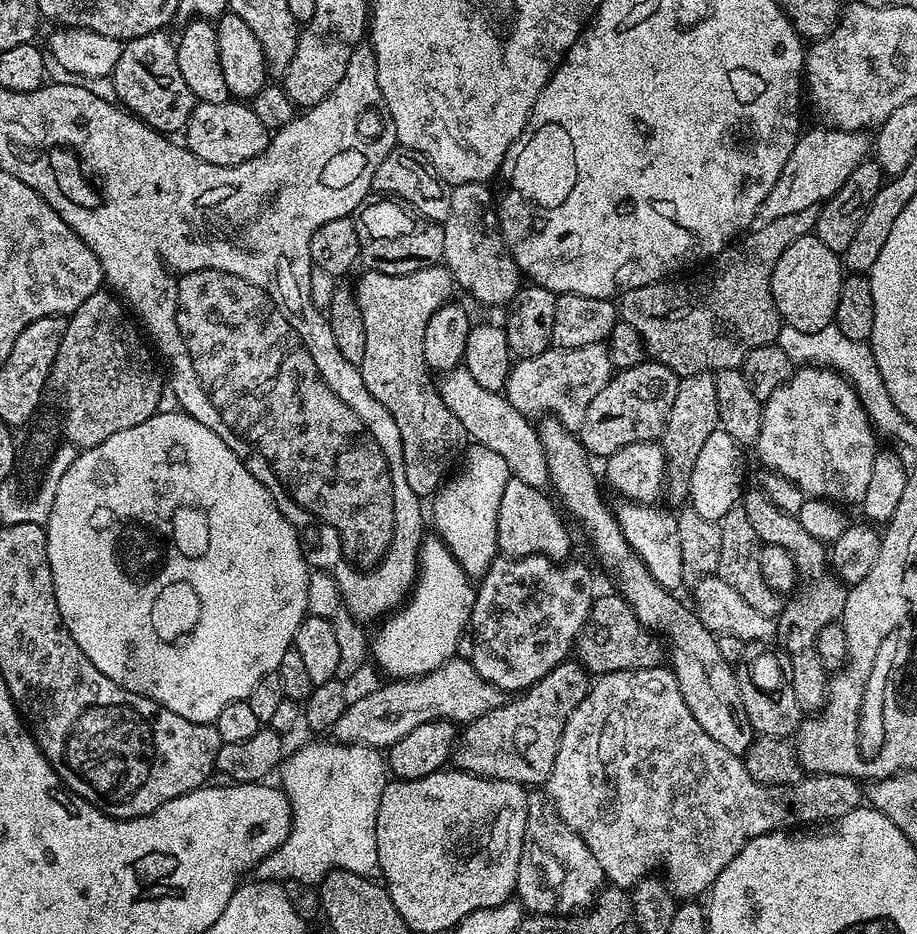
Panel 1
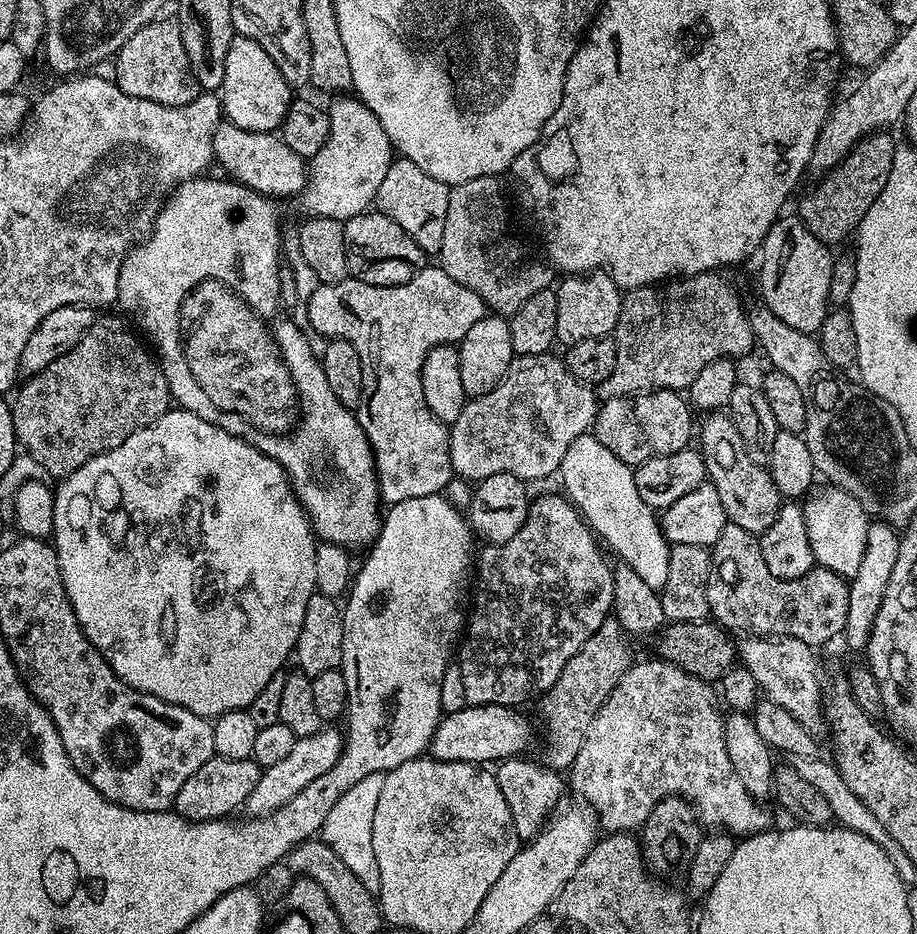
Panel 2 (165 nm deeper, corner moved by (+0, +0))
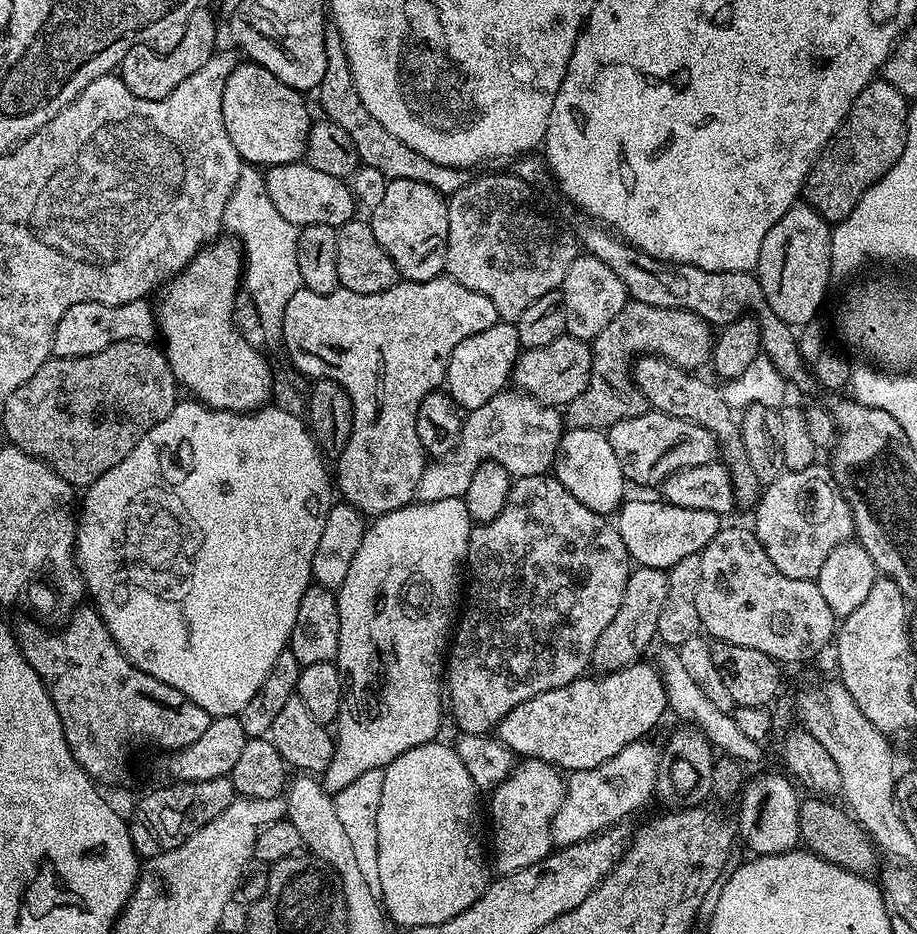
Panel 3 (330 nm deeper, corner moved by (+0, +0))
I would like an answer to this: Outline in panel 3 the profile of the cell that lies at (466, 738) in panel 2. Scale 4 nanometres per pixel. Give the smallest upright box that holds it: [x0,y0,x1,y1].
[498,662,669,774]

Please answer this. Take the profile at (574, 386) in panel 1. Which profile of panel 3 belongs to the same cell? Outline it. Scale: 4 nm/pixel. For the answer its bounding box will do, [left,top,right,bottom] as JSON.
[416,390,566,504]

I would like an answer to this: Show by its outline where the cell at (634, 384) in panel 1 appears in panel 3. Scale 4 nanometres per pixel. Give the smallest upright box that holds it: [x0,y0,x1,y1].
[606,410,718,486]

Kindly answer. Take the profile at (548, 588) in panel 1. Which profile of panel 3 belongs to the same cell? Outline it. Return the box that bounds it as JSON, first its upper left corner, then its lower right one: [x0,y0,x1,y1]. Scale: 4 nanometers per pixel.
[446,474,630,734]

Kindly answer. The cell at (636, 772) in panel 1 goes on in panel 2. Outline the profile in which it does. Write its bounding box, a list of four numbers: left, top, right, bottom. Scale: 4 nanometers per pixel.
[570,658,773,838]

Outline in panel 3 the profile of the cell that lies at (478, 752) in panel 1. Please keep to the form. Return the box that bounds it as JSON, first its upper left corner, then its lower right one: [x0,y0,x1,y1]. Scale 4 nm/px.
[591,566,668,673]

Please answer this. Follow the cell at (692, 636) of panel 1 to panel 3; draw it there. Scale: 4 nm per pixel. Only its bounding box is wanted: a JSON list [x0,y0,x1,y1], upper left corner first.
[738,772,801,856]

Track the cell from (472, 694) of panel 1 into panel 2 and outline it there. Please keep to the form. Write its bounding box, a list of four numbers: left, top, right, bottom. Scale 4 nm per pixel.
[246,726,344,816]

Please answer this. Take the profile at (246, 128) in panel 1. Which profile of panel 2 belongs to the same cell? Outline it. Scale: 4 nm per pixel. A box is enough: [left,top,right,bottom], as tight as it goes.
[212,122,308,198]

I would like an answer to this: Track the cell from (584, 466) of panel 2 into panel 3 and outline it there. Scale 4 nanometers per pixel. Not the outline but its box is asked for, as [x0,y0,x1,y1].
[552,429,626,515]

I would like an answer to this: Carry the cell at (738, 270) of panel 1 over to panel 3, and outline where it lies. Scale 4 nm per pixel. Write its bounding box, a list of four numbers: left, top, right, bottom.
[563,299,714,430]

